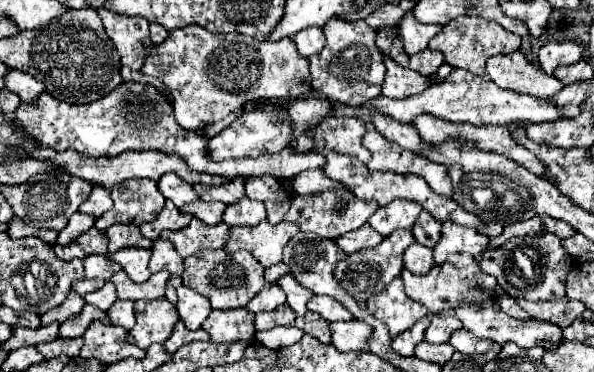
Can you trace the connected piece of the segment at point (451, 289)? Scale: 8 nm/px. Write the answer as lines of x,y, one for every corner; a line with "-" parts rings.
450,256
450,260
446,260
446,264
434,266
424,276
416,276
408,270
402,270
400,278
404,280
408,298
414,298
414,302
424,304
430,314
436,314
446,308
456,308
460,302
478,304
482,300
488,300
494,296
494,286
496,286
496,280
492,276
484,274
472,256

